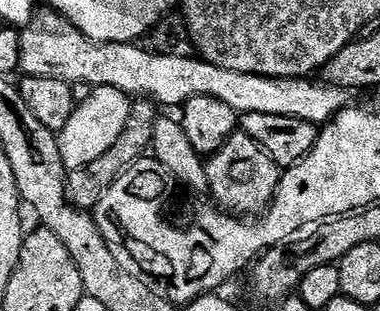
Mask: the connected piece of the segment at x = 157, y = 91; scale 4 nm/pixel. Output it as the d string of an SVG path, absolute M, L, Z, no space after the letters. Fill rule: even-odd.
M30 25L21 31L21 71L25 75L34 75L35 77L55 77L56 79L62 79L68 83L74 85L80 85L80 83L89 83L90 88L94 87L110 87L111 89L119 89L125 95L130 97L144 97L146 99L153 100L154 103L165 107L177 107L176 109L184 108L187 101L191 101L191 97L215 97L215 101L223 101L223 105L231 105L231 109L235 109L238 116L246 115L247 113L275 113L279 117L299 117L303 121L311 121L318 125L324 125L329 122L333 116L337 115L340 111L344 111L347 106L346 92L342 91L340 87L331 87L324 82L316 81L309 77L302 77L299 79L276 79L275 77L267 77L266 75L252 75L251 73L239 73L235 69L223 69L219 65L211 65L207 60L188 55L187 57L167 57L166 55L159 55L152 49L146 49L137 47L136 42L131 43L97 43L91 37L87 37L81 31L75 31L72 29L64 29L65 31L36 31L36 26Z

